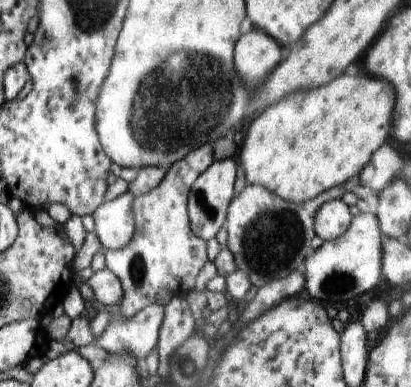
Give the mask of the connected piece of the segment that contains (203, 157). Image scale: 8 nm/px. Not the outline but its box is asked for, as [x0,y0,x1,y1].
[91,141,215,339]

